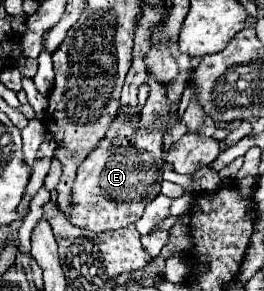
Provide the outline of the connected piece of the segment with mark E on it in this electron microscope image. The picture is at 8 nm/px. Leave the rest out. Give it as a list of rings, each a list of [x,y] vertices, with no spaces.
[[[118,115],[98,149],[94,149],[78,169],[72,185],[74,209],[66,217],[74,227],[94,233],[128,227],[142,217],[144,207],[160,193],[162,173],[162,131],[144,129],[140,125],[134,129],[128,115]]]

